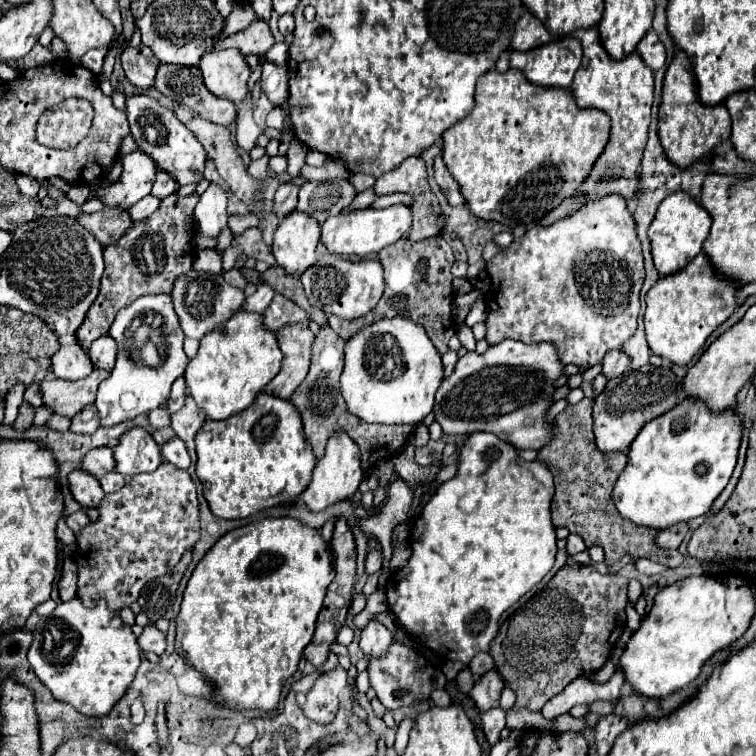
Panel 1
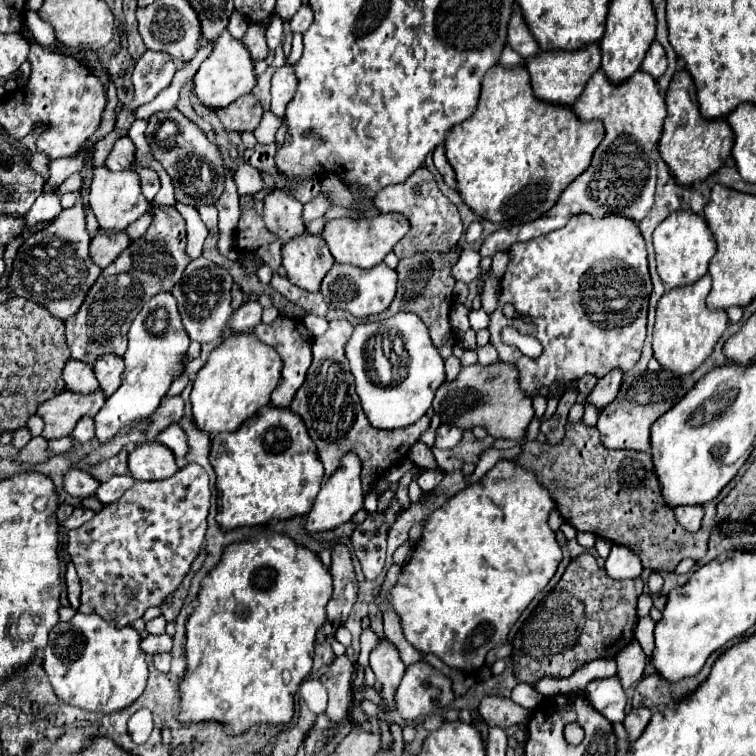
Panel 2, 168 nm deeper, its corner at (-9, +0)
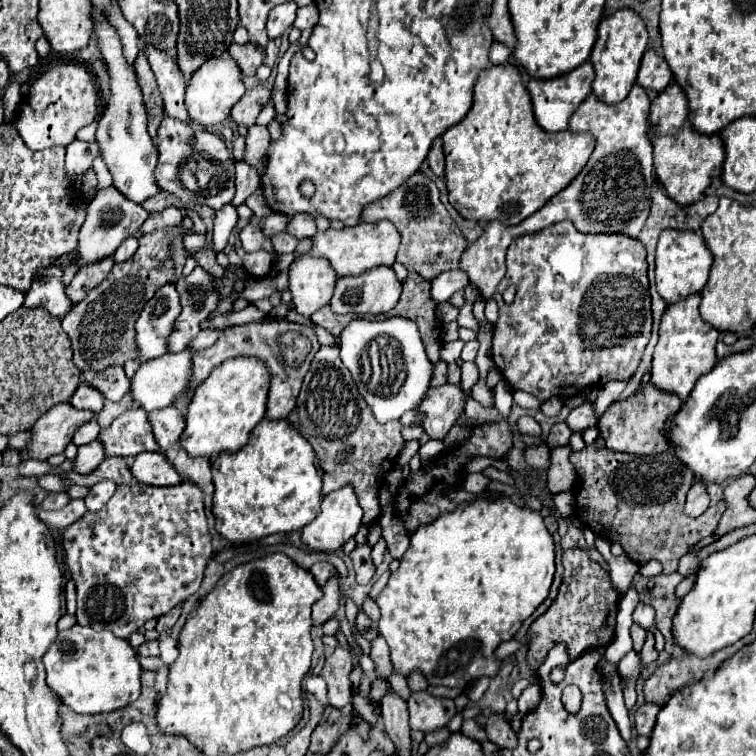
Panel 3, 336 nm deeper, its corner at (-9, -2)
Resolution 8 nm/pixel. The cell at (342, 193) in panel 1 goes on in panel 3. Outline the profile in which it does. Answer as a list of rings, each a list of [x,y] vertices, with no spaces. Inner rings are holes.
[[[272,212],[272,214],[262,222],[262,228],[264,228],[264,234],[266,234],[266,236],[270,236],[270,234],[274,234],[274,232],[286,230],[286,226],[288,226],[288,216],[284,216],[284,214],[280,214],[280,212]]]

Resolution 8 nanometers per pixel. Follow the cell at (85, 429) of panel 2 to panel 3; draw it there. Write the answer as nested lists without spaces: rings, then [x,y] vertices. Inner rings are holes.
[[[90,420],[90,422],[86,422],[84,426],[80,426],[80,428],[76,430],[72,442],[74,442],[76,446],[82,446],[82,444],[86,444],[86,442],[92,442],[98,434],[100,434],[98,422],[96,422],[96,420]]]

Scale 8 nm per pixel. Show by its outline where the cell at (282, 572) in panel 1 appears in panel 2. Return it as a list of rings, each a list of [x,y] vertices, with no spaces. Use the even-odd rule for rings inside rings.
[[[270,534],[262,536],[258,540],[248,540],[248,542],[238,542],[230,544],[224,550],[224,556],[220,564],[202,580],[202,588],[198,594],[198,606],[190,614],[186,622],[186,674],[180,682],[180,712],[178,720],[180,722],[220,722],[224,724],[224,732],[230,736],[234,734],[244,734],[250,730],[254,724],[266,724],[266,726],[278,726],[278,724],[288,724],[294,716],[294,694],[302,680],[310,674],[312,670],[312,658],[314,658],[314,638],[318,628],[326,620],[326,604],[332,596],[332,576],[328,568],[318,560],[318,556],[306,548],[298,548],[288,536],[284,534]]]

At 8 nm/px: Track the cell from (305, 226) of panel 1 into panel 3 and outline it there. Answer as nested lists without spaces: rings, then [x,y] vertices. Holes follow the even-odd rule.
[[[310,252],[300,254],[290,264],[288,276],[290,276],[292,302],[298,314],[310,316],[320,306],[330,302],[336,282],[336,272],[332,270],[326,258],[314,256]]]

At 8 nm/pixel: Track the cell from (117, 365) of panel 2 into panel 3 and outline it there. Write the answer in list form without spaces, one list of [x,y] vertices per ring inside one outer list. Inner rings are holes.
[[[108,366],[106,370],[100,370],[100,372],[86,370],[82,372],[82,376],[88,384],[98,388],[104,394],[104,398],[110,402],[118,402],[130,388],[122,366]]]

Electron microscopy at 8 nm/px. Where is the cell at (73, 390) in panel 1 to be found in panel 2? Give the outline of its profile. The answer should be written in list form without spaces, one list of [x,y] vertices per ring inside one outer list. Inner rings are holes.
[[[70,390],[60,392],[52,400],[46,400],[38,408],[38,416],[44,420],[42,436],[46,440],[58,440],[70,436],[76,422],[82,416],[96,416],[96,412],[104,406],[104,392],[98,390],[90,396],[80,396]]]

